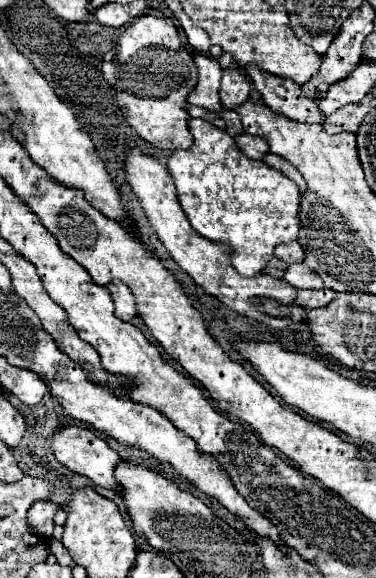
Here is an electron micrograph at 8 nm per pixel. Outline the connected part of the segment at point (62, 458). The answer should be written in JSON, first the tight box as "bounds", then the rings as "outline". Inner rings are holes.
{"bounds":[50,426,122,490],"outline":[[[78,426],[60,428],[60,432],[56,432],[52,436],[50,450],[52,450],[54,458],[62,466],[66,466],[68,470],[90,478],[98,486],[104,486],[104,488],[110,488],[110,490],[120,490],[120,486],[114,480],[114,468],[116,468],[118,462],[122,462],[122,458],[102,438],[98,438],[94,432],[90,432],[86,428],[78,428]]]}

